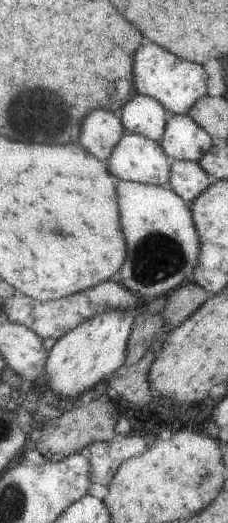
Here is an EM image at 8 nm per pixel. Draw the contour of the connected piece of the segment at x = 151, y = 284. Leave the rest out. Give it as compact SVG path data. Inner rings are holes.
M121 179L118 202L122 230L128 246L121 283L141 298L167 297L191 278L200 262L200 234L196 230L192 204L170 186L151 185Z

